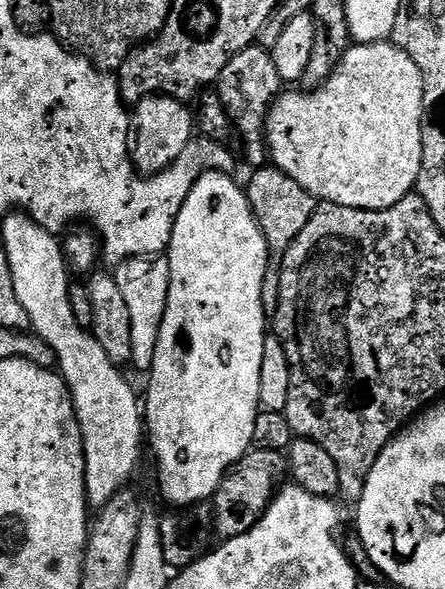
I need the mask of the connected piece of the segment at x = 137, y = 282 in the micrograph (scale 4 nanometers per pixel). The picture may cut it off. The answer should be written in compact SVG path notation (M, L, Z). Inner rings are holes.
M168 256L132 257L116 266L115 276L119 283L119 291L123 293L123 300L127 303L127 312L131 315L132 368L152 370L159 327L163 323L169 294Z

